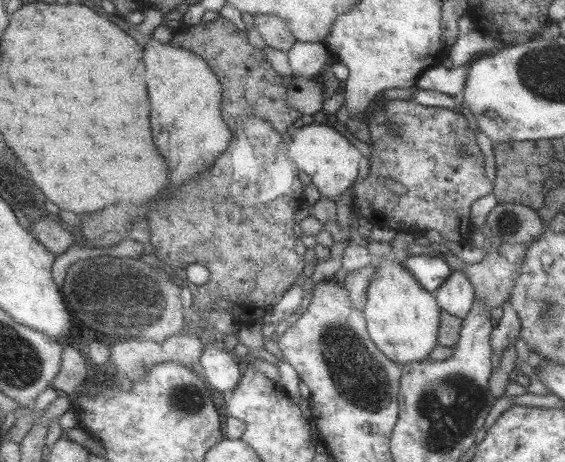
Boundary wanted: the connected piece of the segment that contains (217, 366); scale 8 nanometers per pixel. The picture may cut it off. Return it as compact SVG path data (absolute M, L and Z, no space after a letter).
M205 345L199 364L202 366L201 377L208 388L215 389L226 396L240 382L242 366L237 359L224 353L217 345Z

